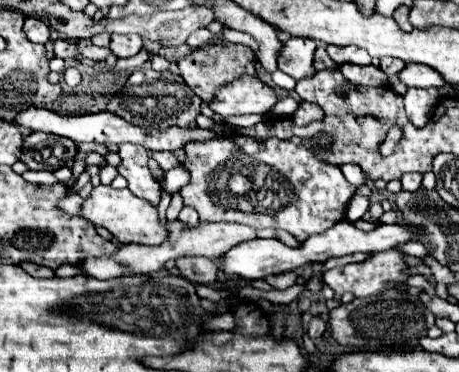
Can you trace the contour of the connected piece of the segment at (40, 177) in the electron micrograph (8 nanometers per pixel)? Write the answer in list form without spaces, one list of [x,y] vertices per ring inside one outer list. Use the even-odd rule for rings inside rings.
[[[45,170],[40,171],[26,171],[22,174],[22,177],[34,184],[44,184],[44,185],[54,185],[59,183],[59,181],[54,177],[52,172],[48,172]]]

